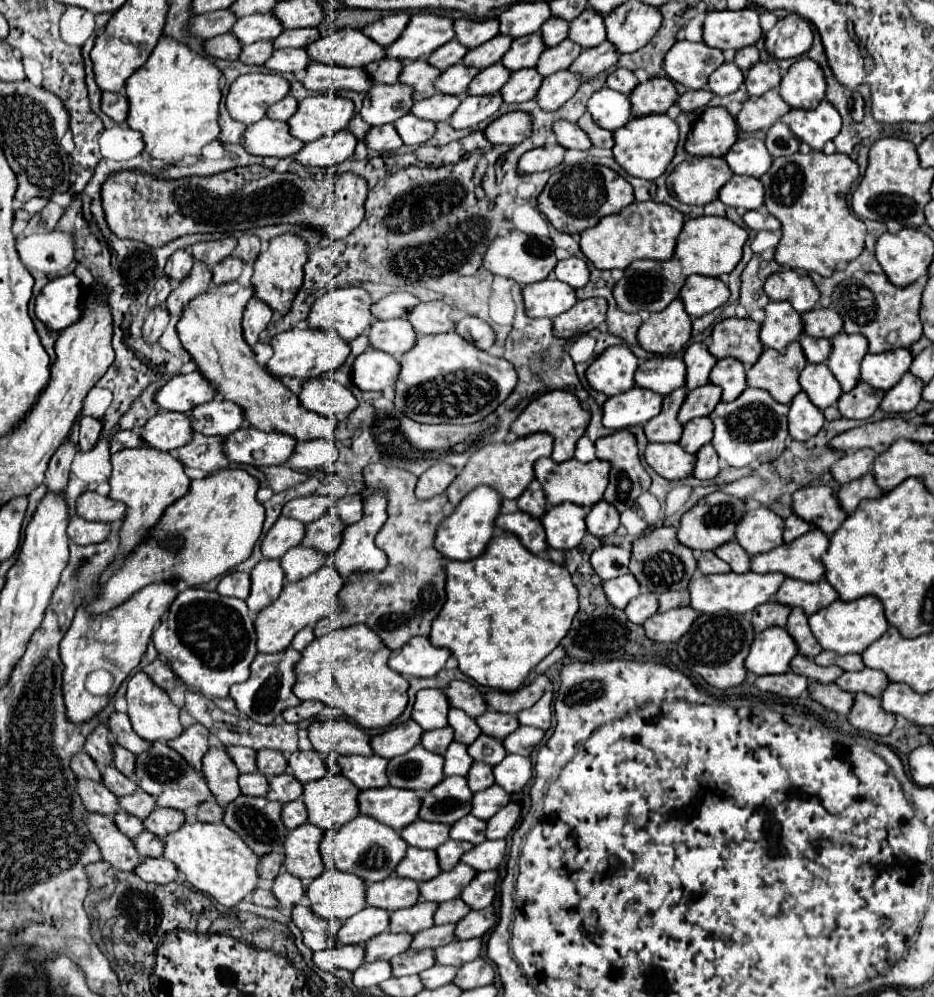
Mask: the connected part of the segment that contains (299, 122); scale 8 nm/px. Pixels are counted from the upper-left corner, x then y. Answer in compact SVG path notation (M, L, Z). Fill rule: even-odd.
M334 93L310 95L298 103L298 111L288 121L290 133L300 141L316 141L334 131L346 129L354 115L354 103Z

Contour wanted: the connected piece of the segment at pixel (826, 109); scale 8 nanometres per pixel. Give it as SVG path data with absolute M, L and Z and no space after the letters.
M824 99L816 109L790 109L784 117L780 117L780 123L788 125L792 133L808 143L812 149L820 151L826 141L832 141L842 125L842 119L838 111Z

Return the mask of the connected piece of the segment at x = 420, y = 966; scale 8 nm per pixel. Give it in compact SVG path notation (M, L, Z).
M408 949L398 957L392 957L390 963L392 963L394 975L404 977L404 975L418 975L430 969L432 965L436 965L436 957L434 957L434 949L424 949L424 951Z

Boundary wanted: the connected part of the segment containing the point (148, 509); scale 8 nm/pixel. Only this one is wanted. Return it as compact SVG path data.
M138 447L138 449L122 449L110 457L112 463L112 475L110 475L110 497L114 501L122 501L128 507L128 513L124 517L122 527L122 541L120 541L120 553L116 559L120 561L126 557L132 549L138 547L148 535L148 531L154 527L154 523L162 517L168 505L172 505L176 499L188 493L190 479L184 473L184 465L174 459L166 451L156 451L150 447Z

